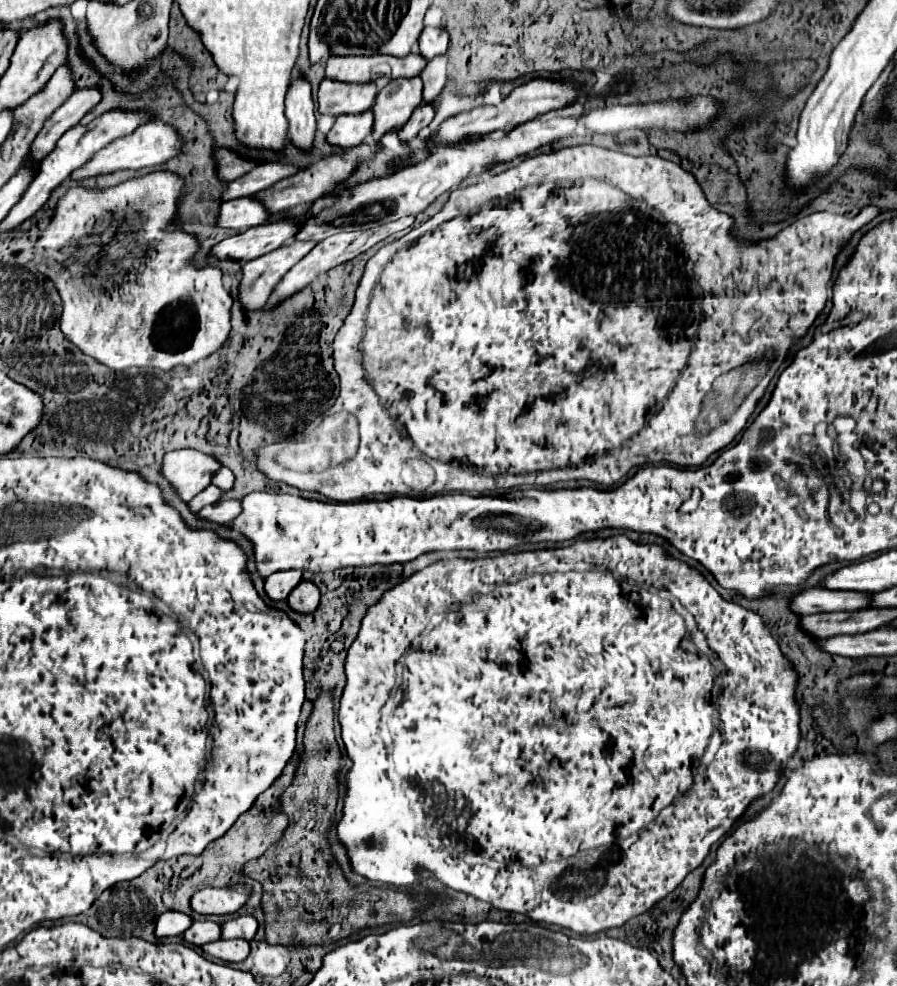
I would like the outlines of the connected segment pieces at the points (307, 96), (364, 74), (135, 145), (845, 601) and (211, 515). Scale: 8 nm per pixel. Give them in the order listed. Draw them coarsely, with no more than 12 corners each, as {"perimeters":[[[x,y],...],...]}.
{"perimeters":[[[297,69],[285,97],[291,141],[301,149],[315,137],[311,85]],[[329,57],[327,77],[365,83],[415,77],[427,59]],[[165,121],[103,147],[71,179],[155,167],[183,149]],[[805,589],[793,597],[799,615],[861,611],[871,593]],[[221,499],[201,517],[231,523],[241,513],[239,499]]]}

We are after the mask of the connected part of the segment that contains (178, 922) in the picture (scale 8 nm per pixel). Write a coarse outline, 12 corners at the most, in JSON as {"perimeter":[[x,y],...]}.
{"perimeter":[[165,911],[157,919],[155,935],[181,935],[193,917],[181,911]]}

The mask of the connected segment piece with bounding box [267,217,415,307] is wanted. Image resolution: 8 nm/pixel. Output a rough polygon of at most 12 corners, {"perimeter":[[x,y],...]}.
{"perimeter":[[415,217],[317,243],[279,281],[267,305],[291,297],[319,273],[357,257]]}

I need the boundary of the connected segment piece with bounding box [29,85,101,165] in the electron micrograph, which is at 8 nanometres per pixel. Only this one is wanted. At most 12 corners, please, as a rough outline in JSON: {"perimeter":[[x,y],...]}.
{"perimeter":[[75,89],[45,121],[29,157],[39,161],[101,101],[101,89]]}

